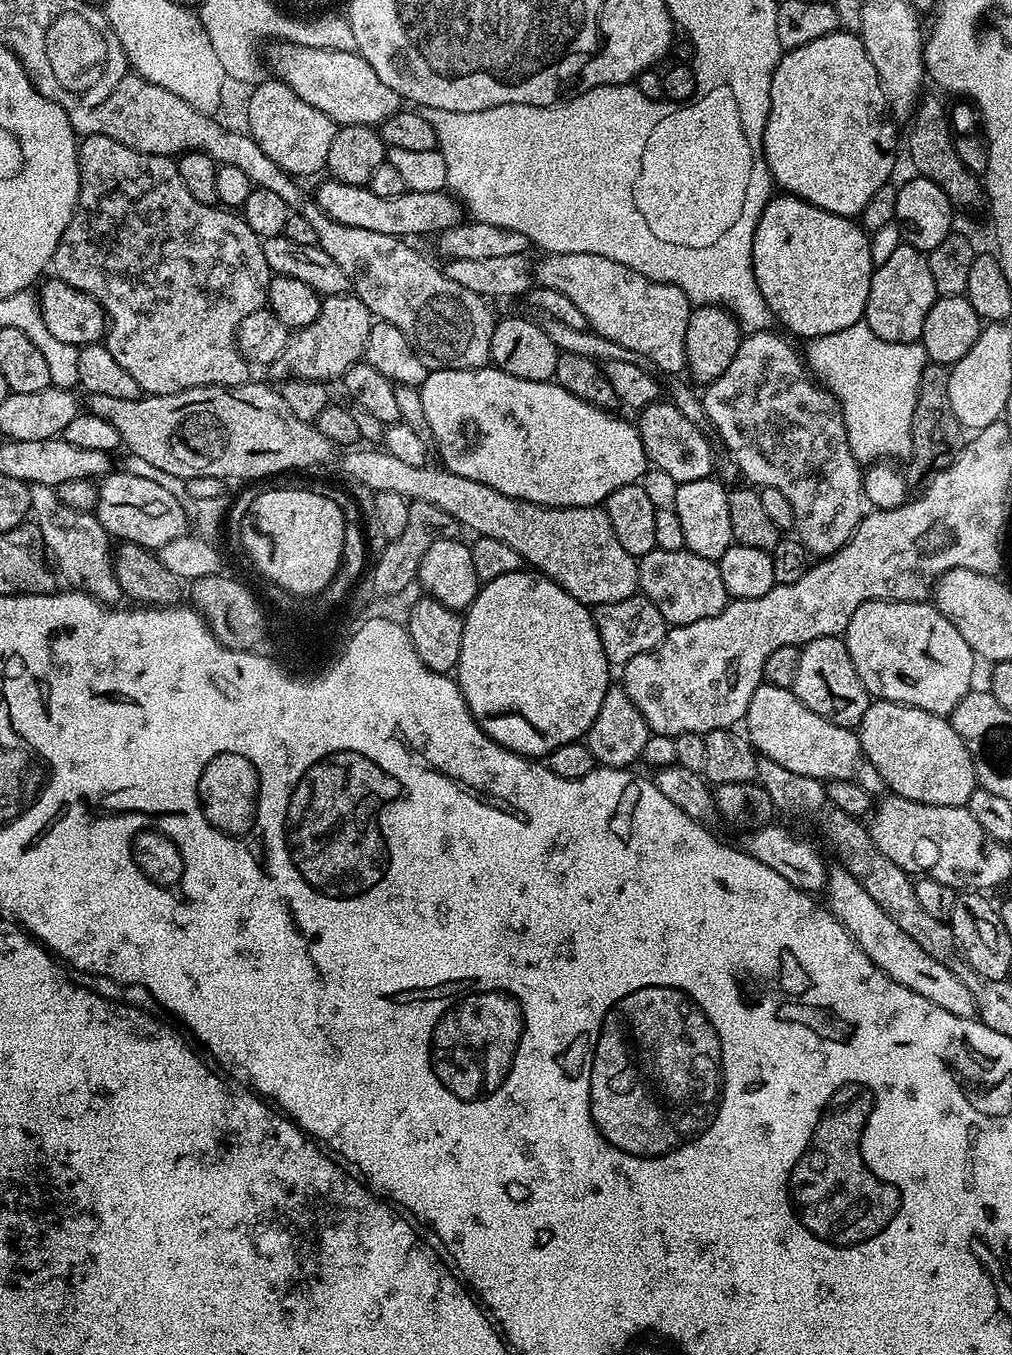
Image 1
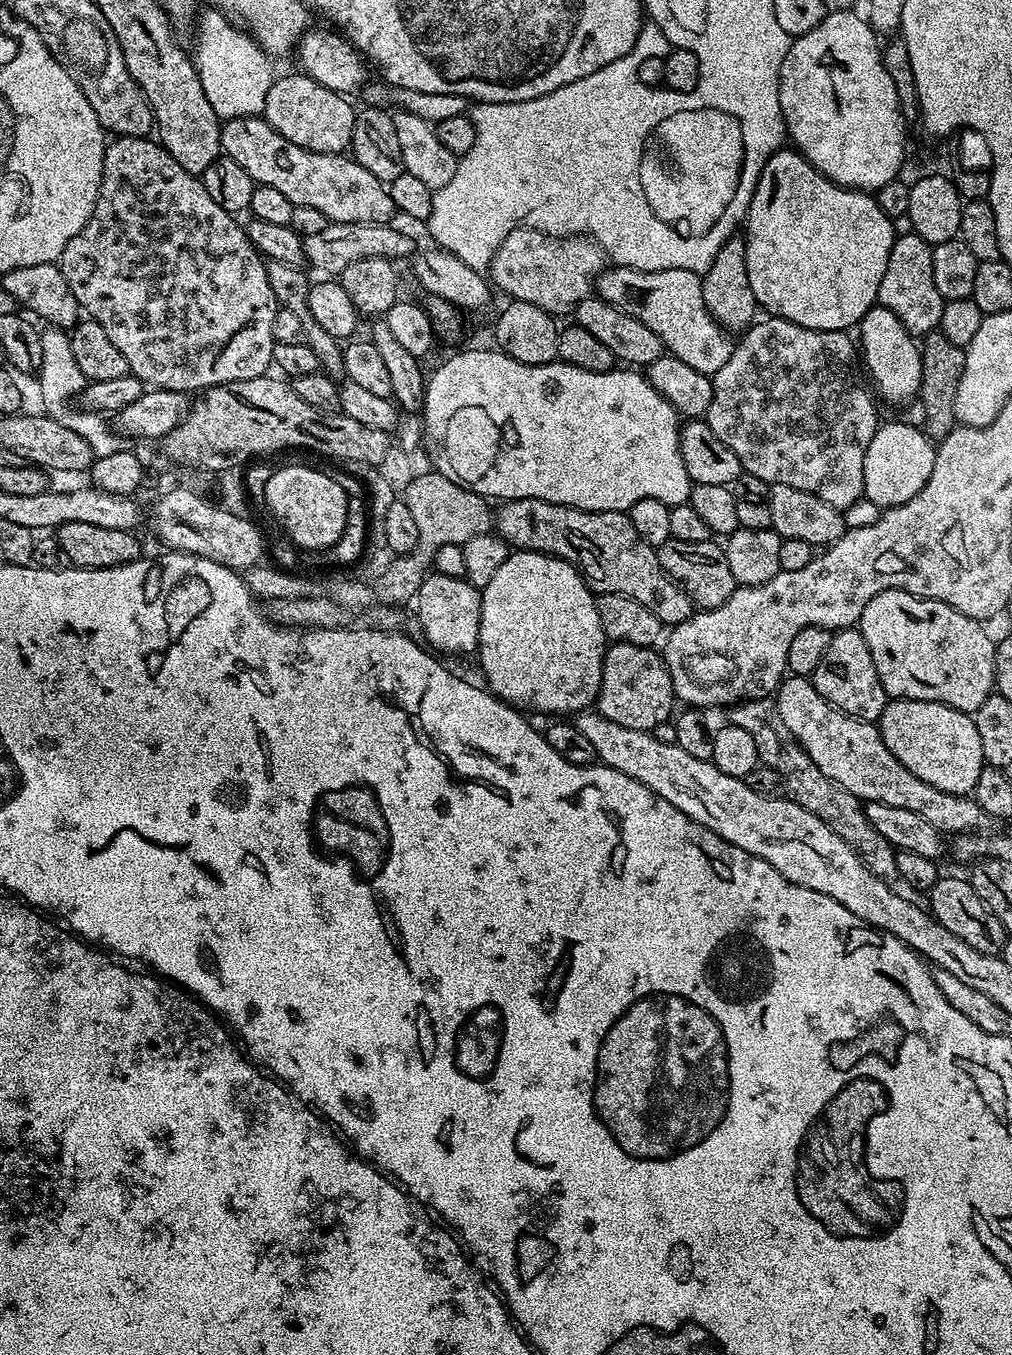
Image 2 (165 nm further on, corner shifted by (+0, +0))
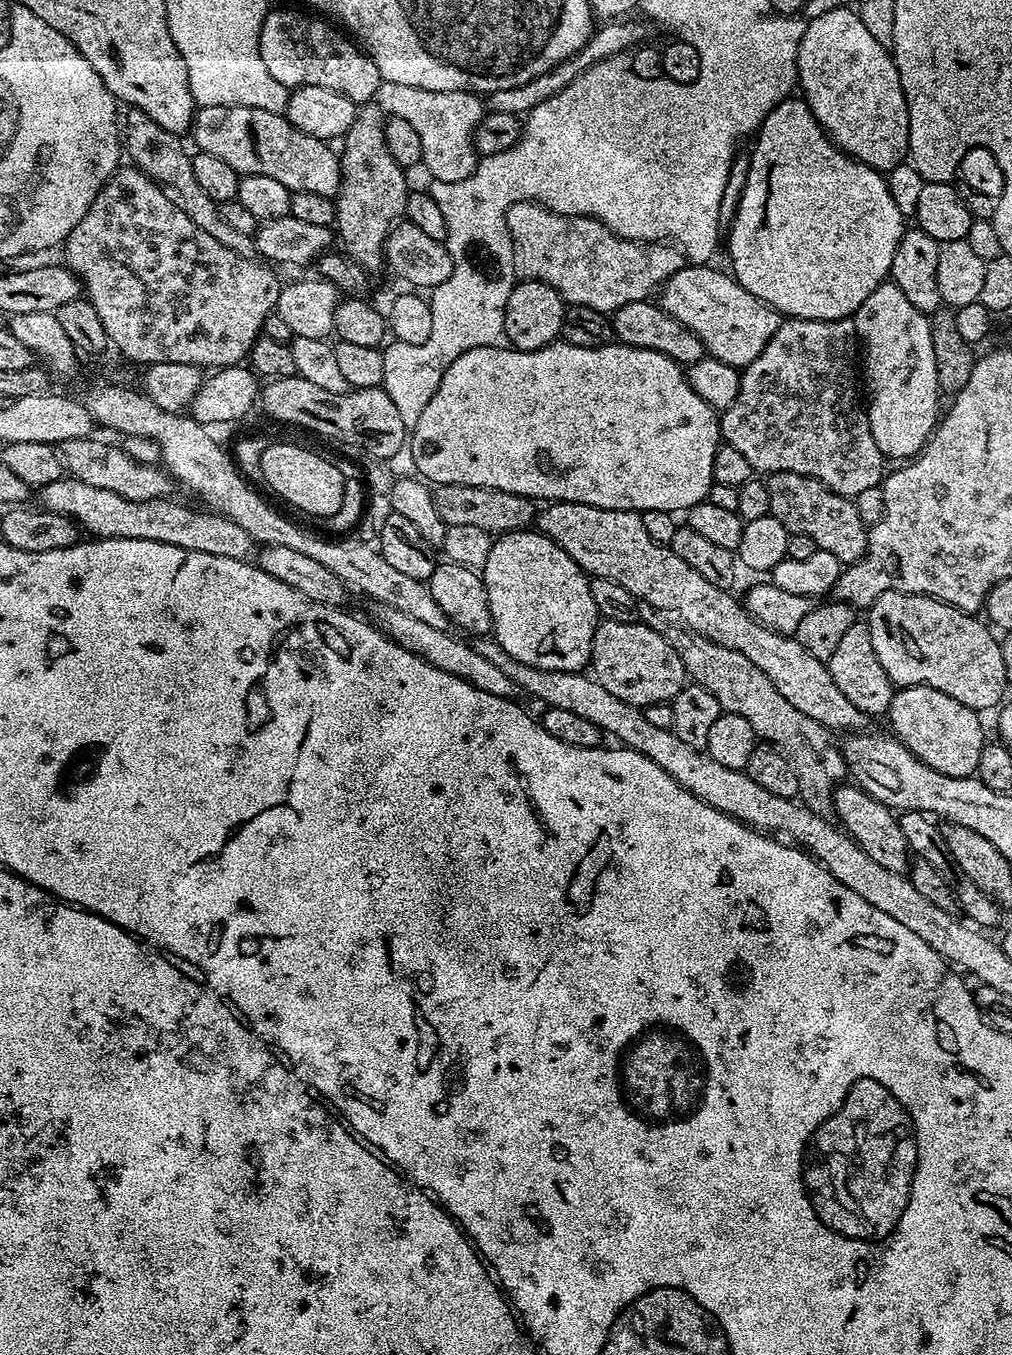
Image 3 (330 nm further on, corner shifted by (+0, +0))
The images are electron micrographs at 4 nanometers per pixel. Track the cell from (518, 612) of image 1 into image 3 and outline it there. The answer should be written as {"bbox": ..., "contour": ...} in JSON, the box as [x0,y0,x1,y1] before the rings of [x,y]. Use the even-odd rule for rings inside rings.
{"bbox":[482,530,598,672],"contour":[[[539,530],[507,532],[505,536],[497,536],[493,539],[490,558],[486,558],[486,566],[482,569],[482,575],[484,577],[488,601],[490,602],[494,638],[512,658],[540,670],[579,672],[589,667],[592,658],[592,643],[594,642],[594,634],[596,633],[598,623],[598,613],[594,606],[594,598],[590,598],[589,577],[577,566],[574,562],[574,558],[570,558],[570,554],[566,554],[566,550],[562,550],[562,546],[558,546],[549,536],[545,536],[544,533]]]}

